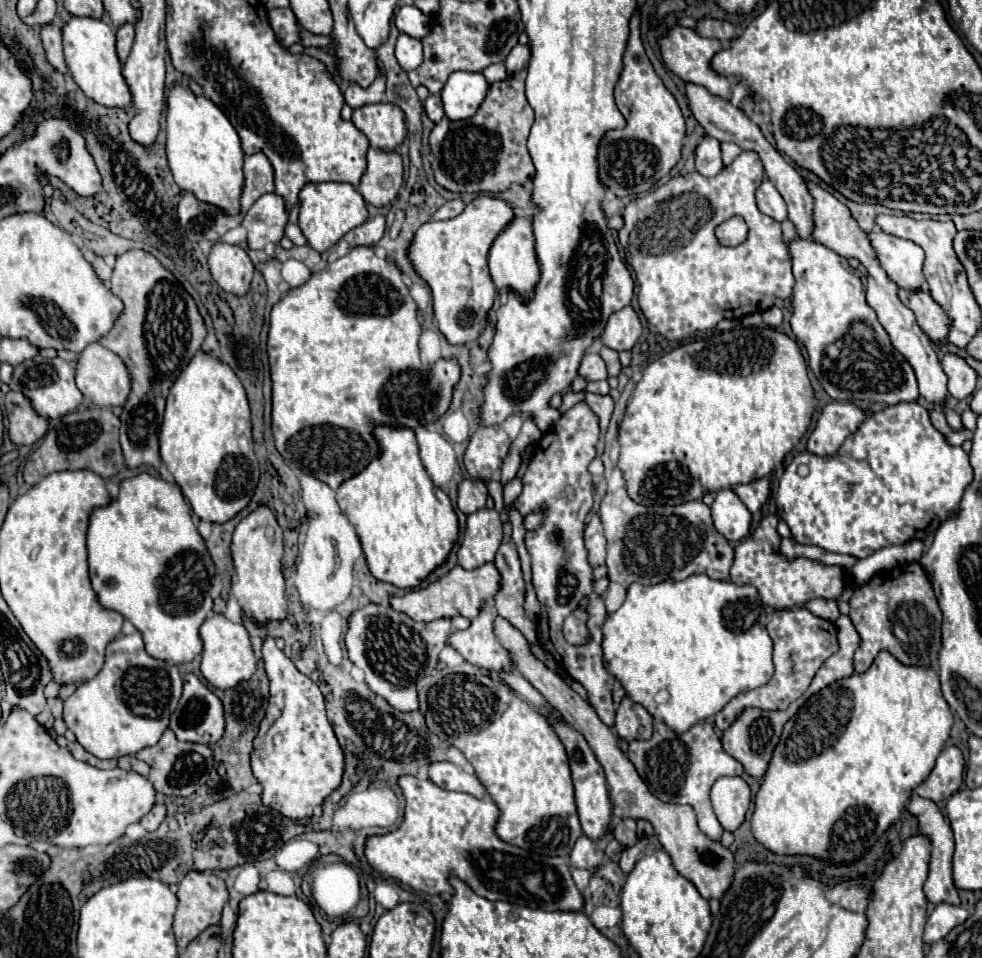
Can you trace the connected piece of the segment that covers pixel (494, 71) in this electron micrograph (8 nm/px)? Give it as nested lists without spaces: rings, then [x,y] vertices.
[[[500,62],[500,64],[492,64],[492,66],[488,66],[488,68],[484,68],[484,78],[488,80],[488,84],[494,84],[494,82],[502,82],[504,78],[508,78],[508,74],[506,74],[506,68],[504,68],[504,64]]]

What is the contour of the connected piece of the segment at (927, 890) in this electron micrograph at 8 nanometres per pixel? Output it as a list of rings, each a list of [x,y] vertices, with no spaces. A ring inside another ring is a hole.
[[[916,794],[910,796],[908,804],[906,804],[906,810],[916,818],[916,824],[918,824],[918,834],[920,836],[926,836],[932,844],[932,852],[930,852],[930,864],[928,864],[928,878],[924,882],[924,894],[928,898],[928,902],[932,904],[960,904],[960,898],[958,898],[958,890],[952,882],[952,854],[954,854],[954,838],[952,838],[952,828],[950,824],[946,822],[944,814],[940,812],[940,808],[932,802],[932,800],[926,800],[926,798],[920,798]]]

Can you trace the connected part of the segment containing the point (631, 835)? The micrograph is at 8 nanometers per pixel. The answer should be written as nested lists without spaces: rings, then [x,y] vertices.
[[[622,820],[622,822],[614,824],[614,838],[622,844],[622,848],[630,848],[630,846],[638,844],[642,836],[644,834],[636,828],[634,820]]]

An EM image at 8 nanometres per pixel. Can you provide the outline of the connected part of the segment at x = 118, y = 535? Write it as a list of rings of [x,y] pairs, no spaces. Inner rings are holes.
[[[150,474],[124,480],[120,484],[120,496],[112,500],[110,506],[94,510],[90,516],[88,564],[92,588],[96,590],[100,604],[120,612],[142,632],[146,650],[152,658],[182,664],[192,662],[202,654],[200,626],[212,612],[210,580],[214,576],[214,562],[192,522],[190,506],[172,484]]]

